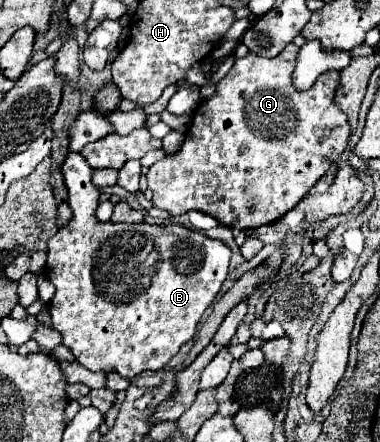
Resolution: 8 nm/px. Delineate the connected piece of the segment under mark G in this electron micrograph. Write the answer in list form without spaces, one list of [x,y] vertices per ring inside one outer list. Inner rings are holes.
[[[288,44],[276,58],[248,54],[234,62],[232,70],[216,84],[214,96],[196,108],[182,148],[150,166],[146,178],[154,192],[152,202],[156,208],[168,210],[174,216],[198,210],[214,216],[224,226],[250,230],[276,222],[328,172],[330,164],[346,150],[352,134],[348,116],[334,100],[340,86],[340,70],[320,74],[310,90],[300,92],[292,84],[298,50],[298,46]]]

